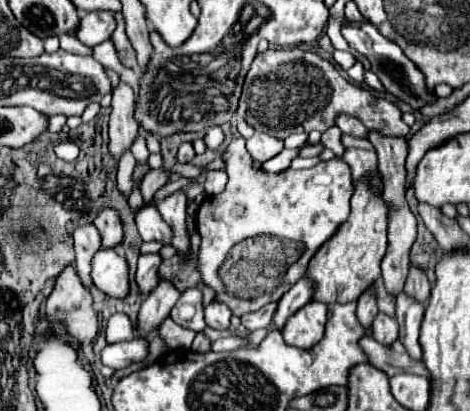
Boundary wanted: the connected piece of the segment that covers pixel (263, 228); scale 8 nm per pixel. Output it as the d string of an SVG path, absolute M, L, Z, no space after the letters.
M234 139L226 151L222 153L226 163L224 171L228 173L226 189L218 195L206 197L196 213L196 229L200 233L200 251L198 251L198 271L202 283L214 289L214 299L222 301L230 307L230 311L238 317L250 311L258 311L270 301L276 301L276 291L272 295L262 295L256 301L238 299L224 293L224 285L220 285L220 261L228 255L228 249L242 241L244 237L256 237L258 233L272 233L276 237L288 237L292 241L302 241L306 245L304 257L292 265L284 277L286 291L294 285L308 267L308 261L314 253L338 231L338 227L346 221L350 213L350 197L352 197L352 175L350 167L334 157L330 161L322 161L312 169L286 169L280 173L268 173L260 167L254 167L254 159L246 151L246 139Z

